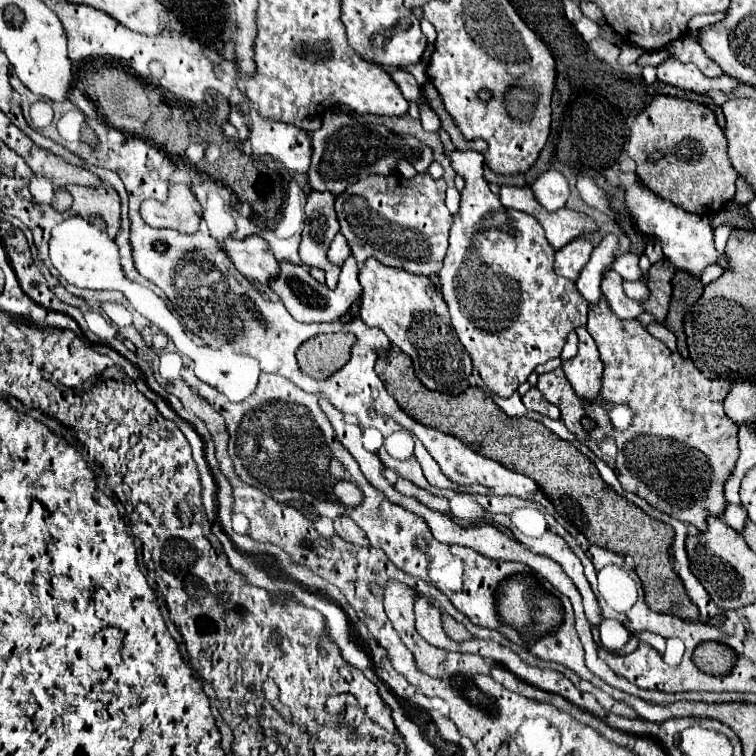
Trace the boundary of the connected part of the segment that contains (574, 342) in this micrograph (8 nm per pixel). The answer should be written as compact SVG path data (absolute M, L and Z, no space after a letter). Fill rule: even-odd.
M570 332L570 336L568 336L568 342L566 342L566 346L564 346L564 350L562 350L562 360L566 360L566 358L572 358L574 354L576 354L576 350L578 350L578 336L576 336L576 332Z

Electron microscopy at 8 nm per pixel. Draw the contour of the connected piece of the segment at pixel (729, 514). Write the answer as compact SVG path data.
M726 504L724 508L724 514L722 514L724 522L728 526L732 526L736 532L742 532L742 526L744 526L744 520L746 520L746 510L742 506L736 506L736 504Z

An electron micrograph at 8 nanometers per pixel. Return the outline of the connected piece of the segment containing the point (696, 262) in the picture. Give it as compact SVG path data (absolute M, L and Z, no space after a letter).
M608 168L604 172L606 182L612 180L612 186L616 190L622 192L622 202L624 202L624 210L628 214L632 214L632 218L636 220L638 228L648 234L648 236L658 236L662 242L662 252L664 256L678 268L678 270L688 270L694 276L700 276L702 270L712 264L712 262L720 262L722 268L726 268L728 260L722 258L716 248L714 248L714 230L710 226L708 218L700 218L698 214L688 214L686 210L680 210L678 206L672 206L672 202L658 198L652 190L648 190L640 178L634 172L622 172L622 170L614 170Z

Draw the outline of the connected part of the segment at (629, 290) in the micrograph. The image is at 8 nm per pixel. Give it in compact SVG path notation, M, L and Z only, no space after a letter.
M624 282L624 294L632 300L646 300L648 290L644 282Z

